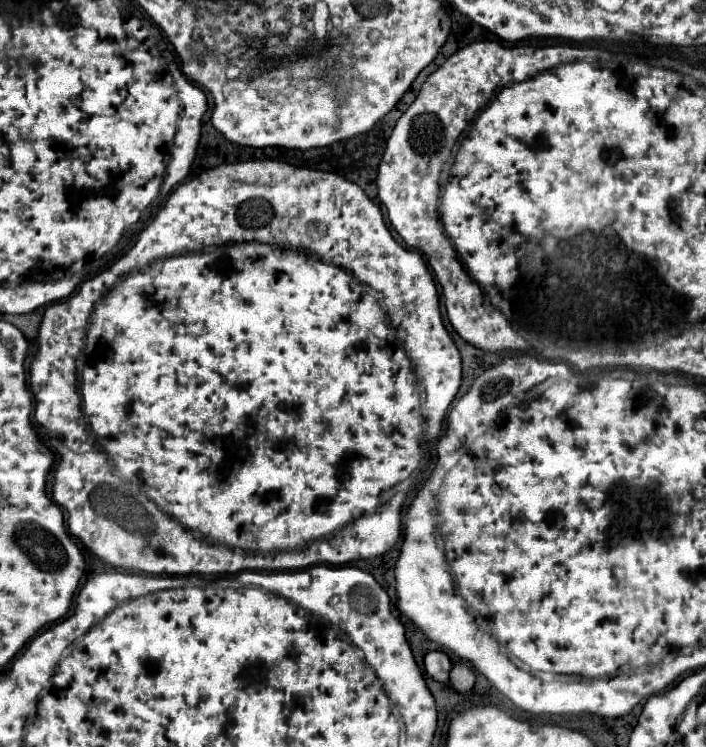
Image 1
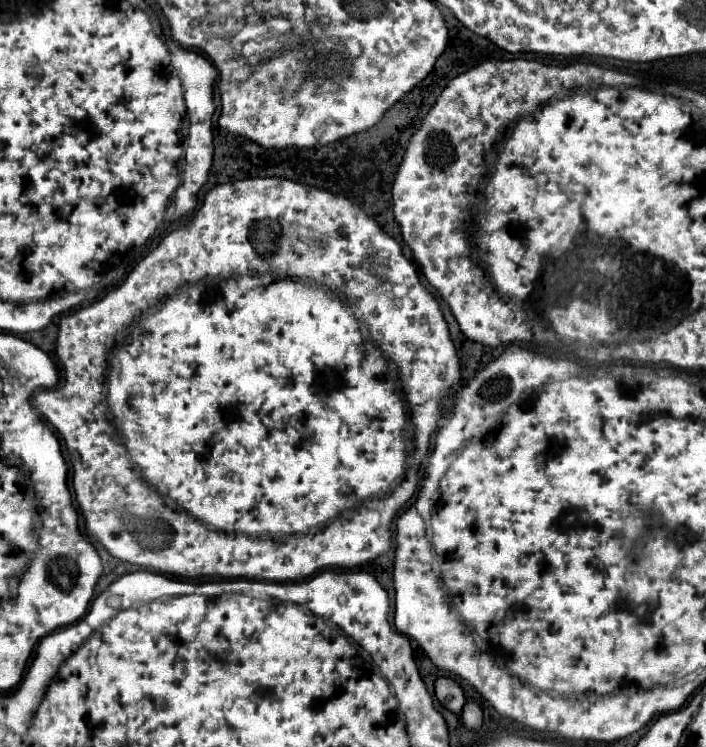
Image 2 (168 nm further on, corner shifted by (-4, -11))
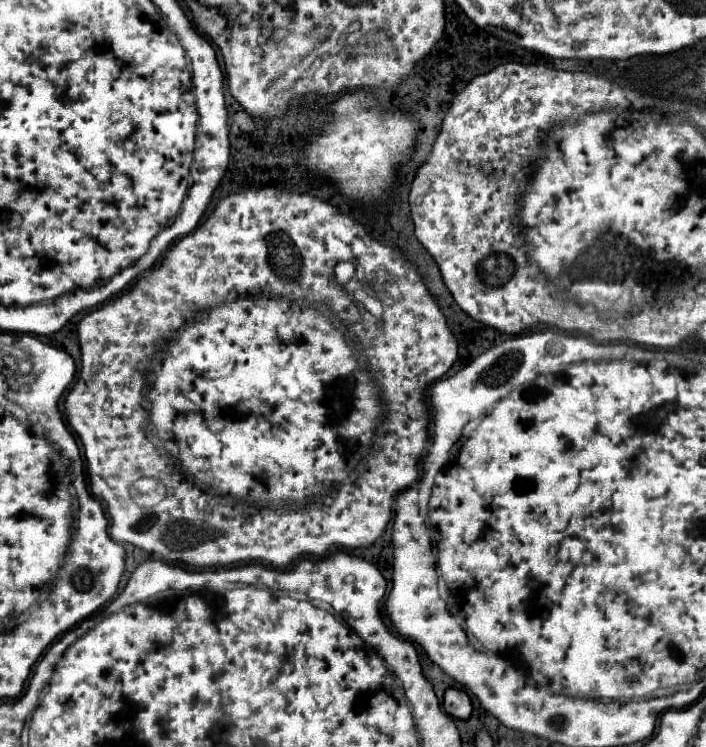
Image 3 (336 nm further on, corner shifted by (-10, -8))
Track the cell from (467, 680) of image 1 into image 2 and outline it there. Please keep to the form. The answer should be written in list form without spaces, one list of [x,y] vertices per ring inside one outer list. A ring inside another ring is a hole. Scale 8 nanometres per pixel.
[[[466,702],[464,710],[462,710],[462,720],[464,720],[464,726],[468,730],[480,730],[480,726],[482,726],[482,710],[478,708],[476,702]]]

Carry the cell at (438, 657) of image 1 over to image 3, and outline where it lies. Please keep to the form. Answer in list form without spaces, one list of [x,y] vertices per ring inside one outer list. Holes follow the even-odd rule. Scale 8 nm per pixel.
[[[446,689],[444,693],[444,711],[456,719],[468,719],[470,713],[472,713],[472,703],[470,703],[470,697],[466,691],[462,689]]]

